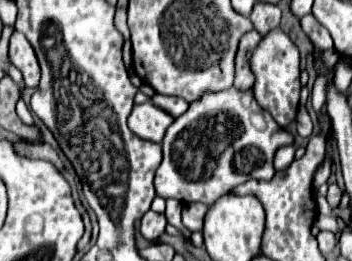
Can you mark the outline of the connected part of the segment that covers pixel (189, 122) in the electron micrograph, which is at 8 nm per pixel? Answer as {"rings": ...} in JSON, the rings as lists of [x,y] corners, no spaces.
{"rings":[[[237,88],[207,92],[197,102],[191,102],[185,114],[175,118],[161,142],[163,162],[155,174],[155,190],[161,198],[175,198],[181,204],[203,202],[211,206],[225,192],[251,178],[271,180],[275,176],[273,154],[277,146],[291,146],[295,138],[269,116],[267,130],[255,130],[249,118],[251,110],[241,98],[243,92]]]}

